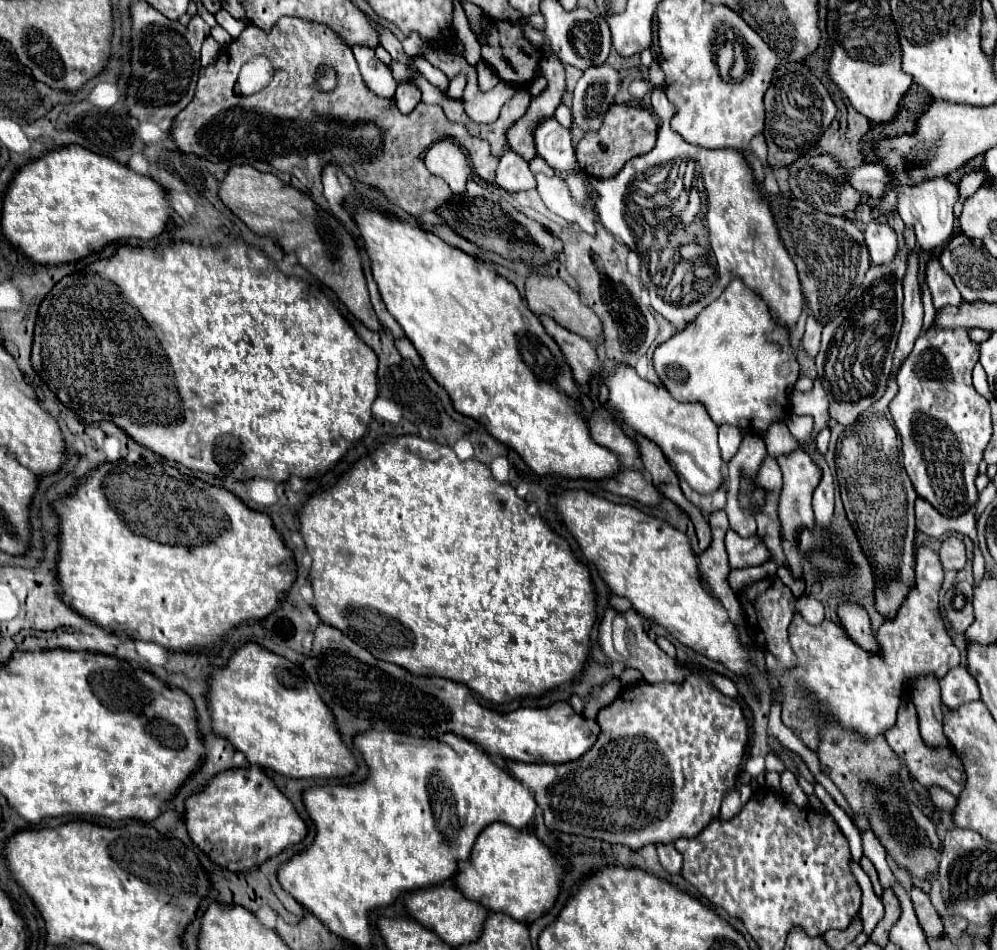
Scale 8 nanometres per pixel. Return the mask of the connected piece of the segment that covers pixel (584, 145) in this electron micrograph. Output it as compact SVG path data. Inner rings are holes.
M611 105L611 109L603 117L603 125L595 133L585 133L577 143L575 155L579 165L591 177L613 177L619 169L633 157L643 155L655 147L657 139L657 121L655 117L641 107L629 105Z

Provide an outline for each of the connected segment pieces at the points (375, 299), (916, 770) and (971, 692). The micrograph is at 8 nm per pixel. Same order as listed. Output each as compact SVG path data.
M361 251L361 255L363 255L363 271L365 271L365 277L367 277L367 287L369 287L369 293L371 293L371 303L373 303L373 307L375 307L375 313L377 313L381 325L383 325L383 327L393 335L393 339L397 341L397 339L403 337L403 329L401 329L399 323L387 313L387 309L385 309L385 305L383 305L383 301L381 301L381 295L379 295L379 291L377 291L377 285L375 285L375 281L373 281L373 277L371 277L369 259L365 257L363 251Z
M907 699L905 705L901 705L899 709L899 717L893 729L889 729L885 733L885 739L889 743L889 747L905 761L905 765L909 767L911 777L915 777L923 787L931 787L931 785L939 785L943 789L947 789L949 793L953 793L955 797L959 797L959 793L963 793L963 785L965 785L965 773L963 773L963 765L959 761L959 757L955 757L955 753L951 749L939 747L939 749L931 749L921 741L919 735L919 721L917 721L917 713L915 707L911 703L911 699Z
M955 667L941 681L941 701L947 709L957 709L963 703L979 699L979 685L965 667Z

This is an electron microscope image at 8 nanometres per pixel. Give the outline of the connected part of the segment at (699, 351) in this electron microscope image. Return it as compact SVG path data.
M739 279L731 281L721 297L707 305L691 325L655 349L653 363L661 383L669 387L677 401L705 403L717 425L735 425L749 433L761 433L771 423L783 419L789 413L787 395L799 377L799 365L791 353L787 333L773 323L767 311L767 305L755 293L747 291Z

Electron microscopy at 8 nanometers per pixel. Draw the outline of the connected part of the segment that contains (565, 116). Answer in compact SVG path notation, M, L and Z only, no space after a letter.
M563 103L557 107L557 111L555 111L553 117L555 117L565 129L569 129L569 127L573 125L573 121L571 121L571 109L569 109L567 105L563 105Z

